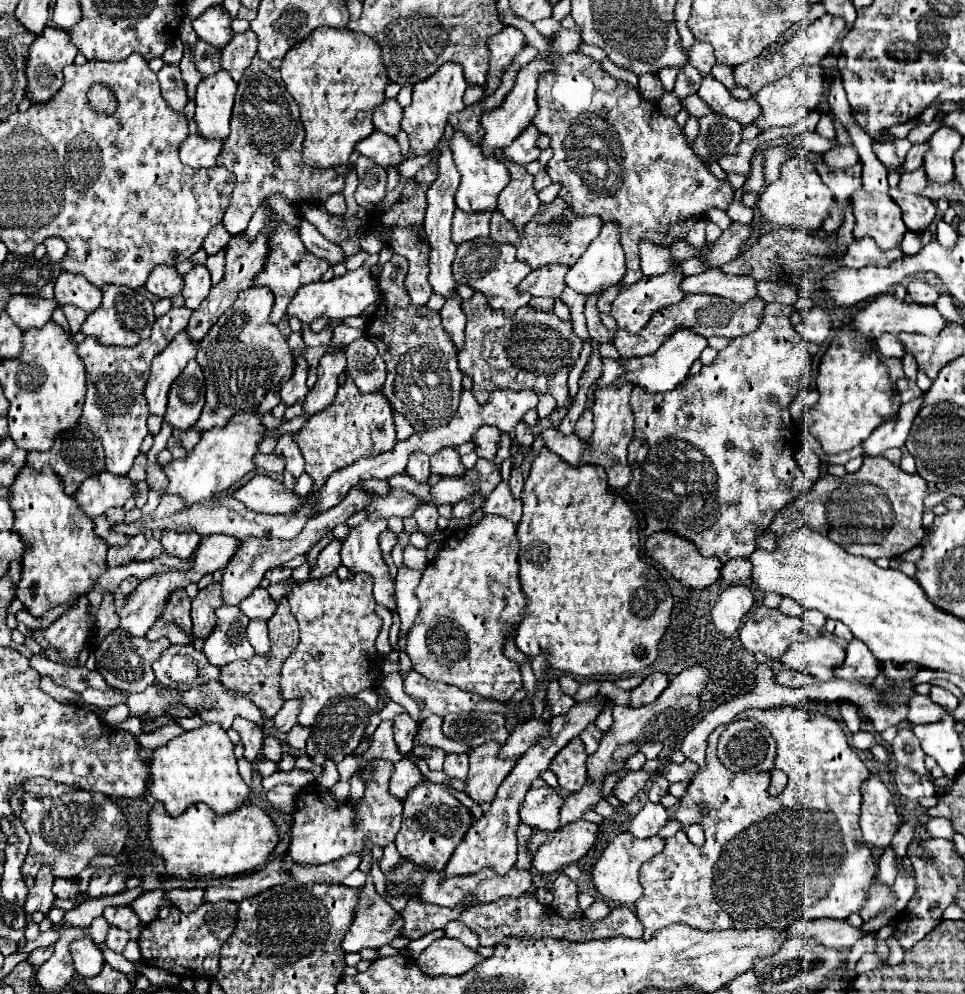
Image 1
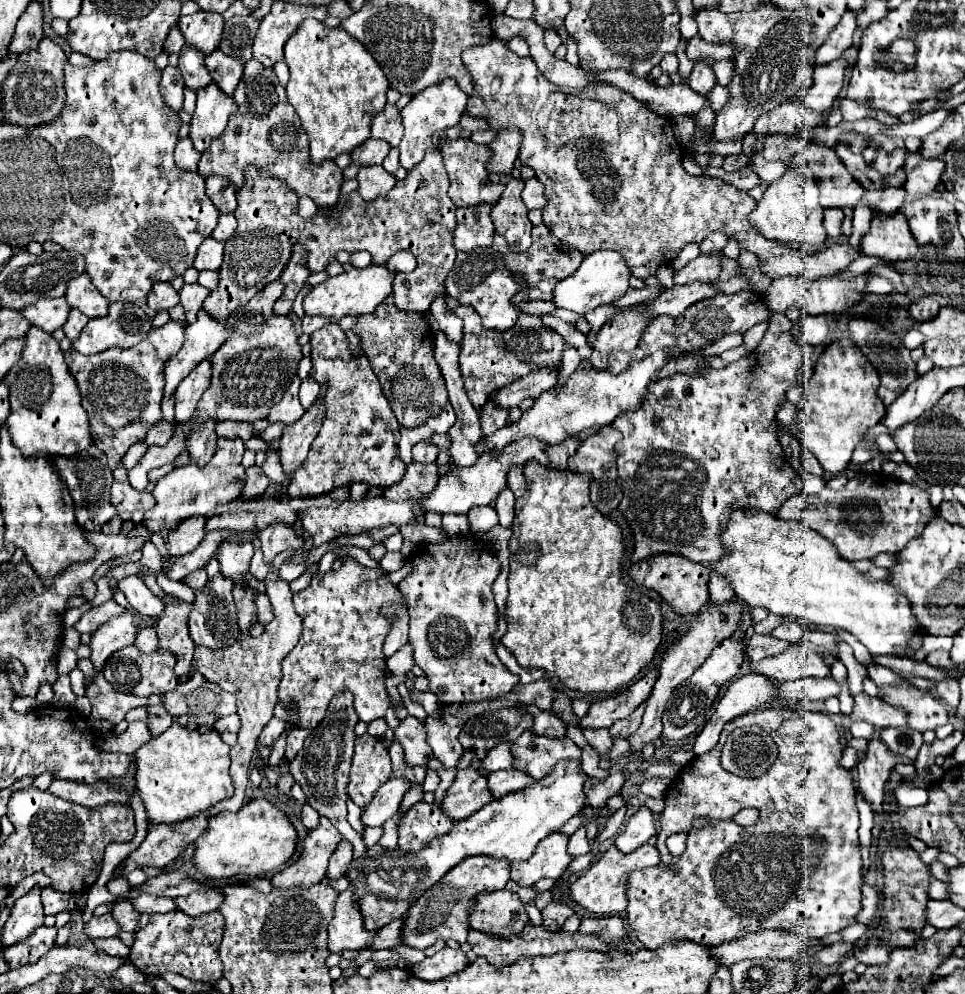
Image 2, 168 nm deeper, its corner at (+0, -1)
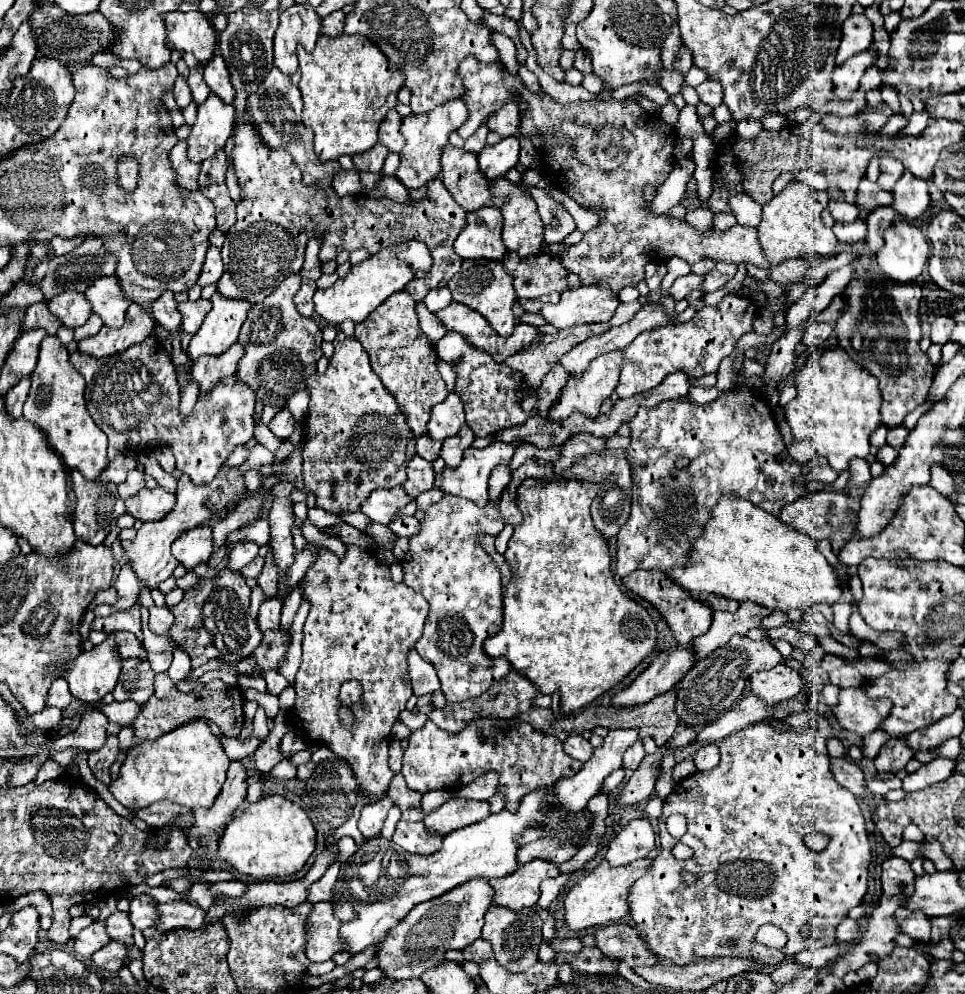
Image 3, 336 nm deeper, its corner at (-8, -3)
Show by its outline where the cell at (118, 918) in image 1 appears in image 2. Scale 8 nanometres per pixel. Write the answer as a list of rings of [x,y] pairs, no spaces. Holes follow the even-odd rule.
[[[105,913],[101,917],[93,917],[87,927],[85,927],[85,933],[91,937],[91,939],[97,939],[97,937],[115,937],[119,933],[119,925],[117,921],[113,921],[111,913]]]

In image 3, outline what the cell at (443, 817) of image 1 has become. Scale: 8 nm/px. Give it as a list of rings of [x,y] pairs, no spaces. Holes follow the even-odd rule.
[[[399,821],[391,841],[413,855],[433,855],[441,849],[441,837],[431,837],[421,821],[417,823]]]

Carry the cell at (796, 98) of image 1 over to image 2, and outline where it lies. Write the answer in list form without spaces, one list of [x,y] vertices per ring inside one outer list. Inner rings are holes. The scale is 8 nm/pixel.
[[[837,59],[825,65],[815,65],[813,69],[813,85],[801,89],[797,99],[803,101],[813,111],[823,111],[833,105],[837,93],[843,87],[843,73],[845,73],[845,59]]]

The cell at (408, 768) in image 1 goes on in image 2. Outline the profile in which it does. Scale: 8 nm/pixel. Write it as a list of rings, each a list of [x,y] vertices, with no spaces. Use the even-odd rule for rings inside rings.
[[[391,777],[387,783],[383,783],[373,801],[365,807],[361,821],[363,825],[383,825],[387,819],[391,819],[397,813],[397,807],[405,795],[405,791],[409,789],[409,783],[405,779],[399,777]]]

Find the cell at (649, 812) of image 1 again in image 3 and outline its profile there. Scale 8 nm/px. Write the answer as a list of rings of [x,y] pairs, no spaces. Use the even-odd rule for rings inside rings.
[[[633,819],[613,837],[605,853],[605,859],[611,867],[625,867],[637,859],[643,859],[653,849],[655,829],[647,819]]]

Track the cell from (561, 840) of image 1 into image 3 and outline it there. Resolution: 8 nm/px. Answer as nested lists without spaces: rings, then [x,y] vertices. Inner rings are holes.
[[[535,859],[519,867],[513,875],[491,879],[493,887],[493,905],[509,907],[511,911],[523,911],[523,907],[533,907],[539,899],[539,885],[543,879],[553,879],[559,875],[557,865],[549,861]]]

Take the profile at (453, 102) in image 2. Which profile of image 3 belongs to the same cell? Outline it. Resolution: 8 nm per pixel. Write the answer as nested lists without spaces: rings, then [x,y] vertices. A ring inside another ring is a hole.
[[[453,99],[449,103],[443,103],[439,107],[435,107],[431,113],[421,113],[421,115],[409,115],[401,121],[401,135],[405,137],[405,147],[401,149],[399,157],[401,163],[397,167],[395,177],[407,187],[407,189],[417,189],[425,183],[429,183],[429,179],[435,179],[441,171],[439,165],[439,157],[441,157],[441,147],[447,145],[449,133],[455,131],[457,127],[461,127],[467,119],[467,107],[463,99]]]

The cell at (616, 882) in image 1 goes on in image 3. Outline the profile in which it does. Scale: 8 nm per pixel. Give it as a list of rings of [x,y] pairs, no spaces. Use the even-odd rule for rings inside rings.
[[[639,859],[627,867],[609,867],[607,861],[601,861],[595,871],[583,877],[565,897],[565,925],[571,931],[583,931],[589,927],[603,927],[615,923],[629,913],[627,897],[635,879],[647,873],[651,859]]]

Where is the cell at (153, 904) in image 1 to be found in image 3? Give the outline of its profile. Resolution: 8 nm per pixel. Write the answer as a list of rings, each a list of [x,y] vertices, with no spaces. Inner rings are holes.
[[[121,911],[111,913],[105,921],[105,929],[113,941],[121,941],[127,947],[127,957],[129,957],[131,945],[133,945],[133,927],[129,923],[129,915],[121,913]]]

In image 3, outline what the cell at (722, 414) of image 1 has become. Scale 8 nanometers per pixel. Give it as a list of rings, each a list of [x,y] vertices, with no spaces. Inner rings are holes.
[[[733,387],[725,397],[703,407],[689,403],[687,397],[663,401],[655,409],[639,409],[637,415],[629,421],[629,427],[631,445],[627,449],[627,461],[631,465],[633,477],[633,505],[627,523],[617,533],[615,573],[619,577],[625,577],[637,569],[669,571],[673,567],[685,565],[689,561],[689,543],[701,535],[713,505],[725,493],[743,497],[771,515],[779,515],[785,505],[805,495],[805,485],[797,485],[793,481],[797,475],[801,475],[801,467],[787,453],[771,409],[765,397],[757,391]],[[679,457],[691,459],[691,465],[677,469],[675,461]]]

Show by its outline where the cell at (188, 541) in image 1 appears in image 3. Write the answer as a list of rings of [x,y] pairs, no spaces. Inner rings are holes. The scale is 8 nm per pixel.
[[[195,527],[189,529],[173,543],[173,557],[189,571],[197,563],[203,563],[209,559],[213,551],[213,539],[211,539],[211,527]]]

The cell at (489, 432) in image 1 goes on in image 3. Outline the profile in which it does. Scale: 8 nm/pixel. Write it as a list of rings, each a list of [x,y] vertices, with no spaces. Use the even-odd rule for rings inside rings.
[[[463,425],[461,431],[455,437],[443,441],[443,447],[441,447],[441,455],[439,457],[443,457],[443,461],[449,467],[459,467],[461,465],[461,459],[463,459],[463,451],[473,443],[473,439],[475,439],[473,437],[473,431],[467,425]]]

